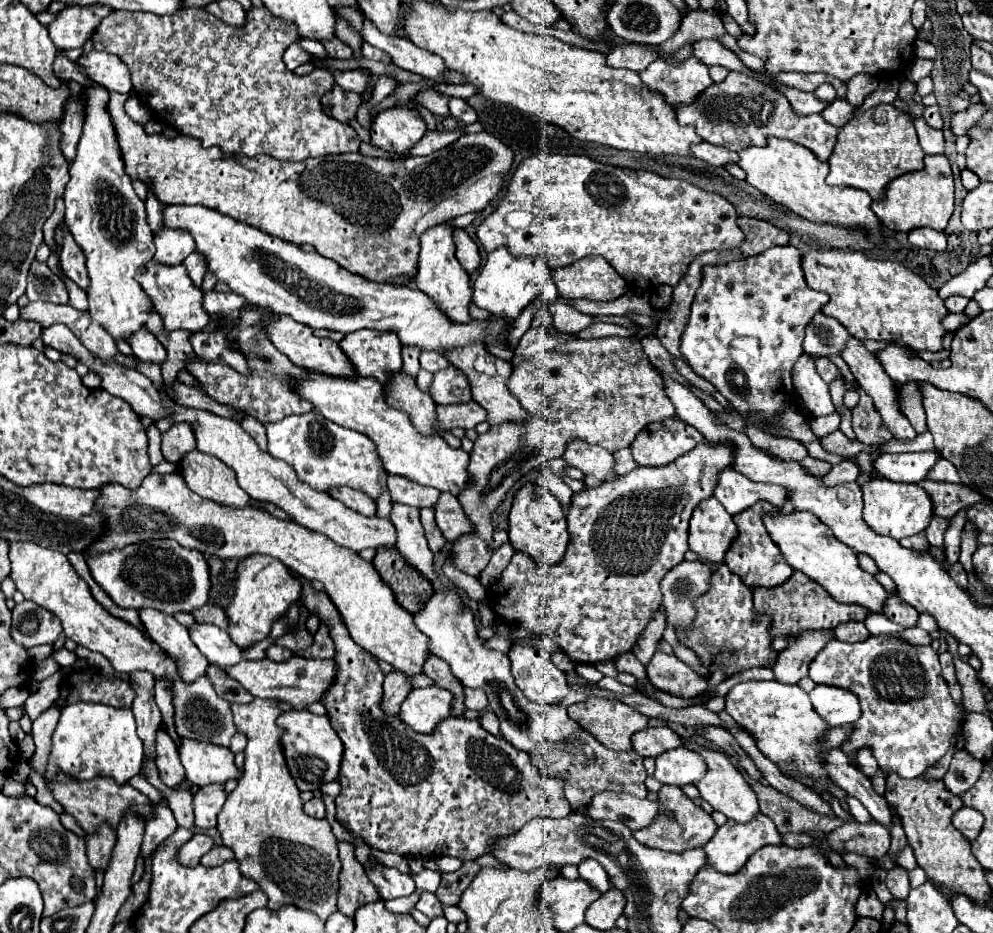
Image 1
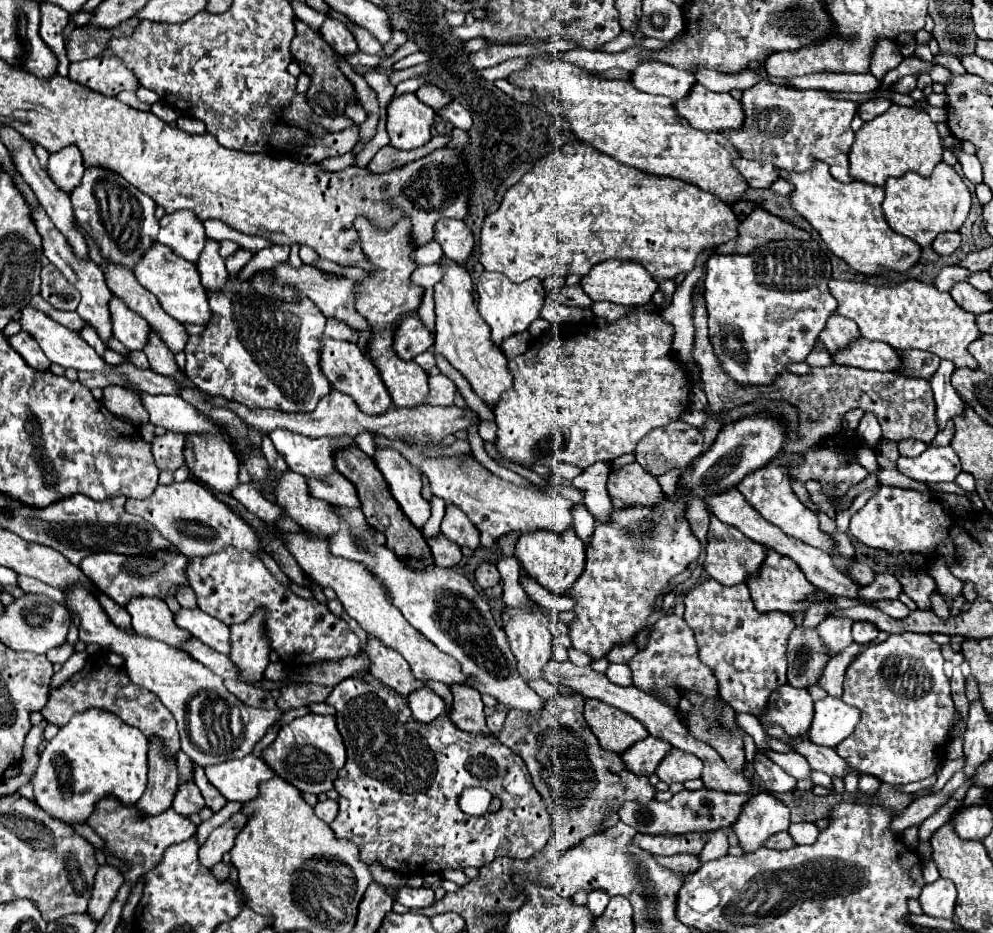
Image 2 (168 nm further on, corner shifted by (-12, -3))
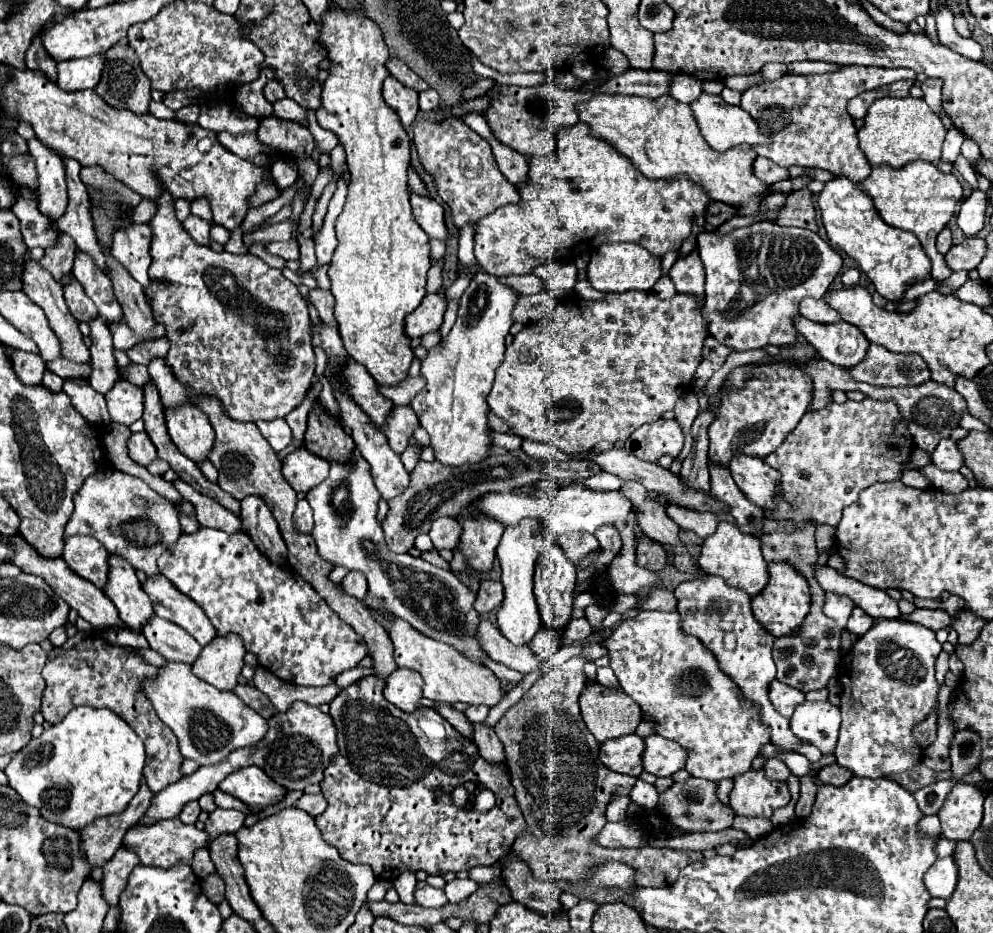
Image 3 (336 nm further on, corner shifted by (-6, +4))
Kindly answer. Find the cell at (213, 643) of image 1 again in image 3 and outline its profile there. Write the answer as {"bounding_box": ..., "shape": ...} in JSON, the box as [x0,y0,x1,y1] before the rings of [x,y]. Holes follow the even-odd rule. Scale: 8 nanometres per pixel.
{"bounding_box":[142,576,216,646],"shape":[[[150,576],[142,588],[152,598],[154,610],[160,618],[178,624],[202,646],[206,646],[216,636],[202,608],[198,608],[198,604],[194,604],[194,600],[188,596],[182,596],[182,592],[178,592],[178,588],[174,588],[164,576]]]}

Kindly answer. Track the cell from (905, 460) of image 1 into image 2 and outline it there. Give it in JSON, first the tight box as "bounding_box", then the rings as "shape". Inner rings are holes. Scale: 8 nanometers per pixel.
{"bounding_box":[896,447,960,483],"shape":[[[928,447],[920,457],[900,457],[896,467],[906,477],[922,483],[954,481],[960,473],[960,461],[952,447]]]}

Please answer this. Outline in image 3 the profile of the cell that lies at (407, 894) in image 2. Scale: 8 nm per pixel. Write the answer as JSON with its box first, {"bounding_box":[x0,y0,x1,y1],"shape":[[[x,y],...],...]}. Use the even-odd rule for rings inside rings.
{"bounding_box":[414,886,448,908],"shape":[[[422,886],[422,888],[416,888],[414,892],[414,900],[416,904],[420,906],[426,906],[426,908],[440,908],[448,902],[444,890],[438,890],[438,888],[432,888],[432,886]]]}

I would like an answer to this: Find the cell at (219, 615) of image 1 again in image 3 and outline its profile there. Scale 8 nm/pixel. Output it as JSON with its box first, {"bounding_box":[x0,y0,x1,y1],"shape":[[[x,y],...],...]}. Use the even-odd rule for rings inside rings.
{"bounding_box":[66,470,182,576],"shape":[[[102,470],[88,476],[82,488],[74,496],[74,512],[66,524],[66,538],[84,534],[96,538],[108,552],[126,558],[136,570],[146,572],[148,576],[156,576],[158,572],[158,556],[166,552],[178,536],[182,536],[178,512],[172,502],[156,494],[148,484],[136,476],[118,472],[118,470]],[[134,496],[144,496],[152,502],[150,508],[138,508],[132,504]]]}

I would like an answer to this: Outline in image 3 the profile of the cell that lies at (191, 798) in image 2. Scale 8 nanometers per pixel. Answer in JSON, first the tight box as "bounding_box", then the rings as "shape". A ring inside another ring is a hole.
{"bounding_box":[180,800,202,824],"shape":[[[194,800],[194,802],[190,802],[190,804],[186,804],[186,808],[182,808],[182,812],[180,812],[180,820],[184,822],[184,824],[194,824],[196,820],[198,820],[198,814],[202,812],[202,808],[200,808],[200,804],[198,804],[198,800]]]}

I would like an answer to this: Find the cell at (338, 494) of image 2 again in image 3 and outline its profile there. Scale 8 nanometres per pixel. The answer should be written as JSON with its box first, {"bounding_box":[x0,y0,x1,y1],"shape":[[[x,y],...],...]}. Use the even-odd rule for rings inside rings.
{"bounding_box":[282,448,330,492],"shape":[[[298,448],[284,460],[282,474],[296,492],[308,492],[326,480],[330,474],[330,462],[308,452],[306,448]]]}

